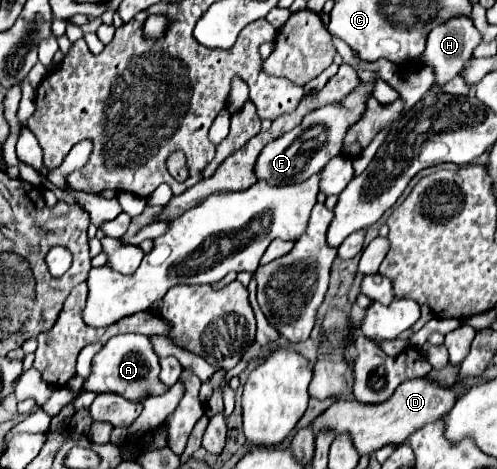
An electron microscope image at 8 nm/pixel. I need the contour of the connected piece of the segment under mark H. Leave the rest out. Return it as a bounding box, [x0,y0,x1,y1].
[423,16,481,84]

